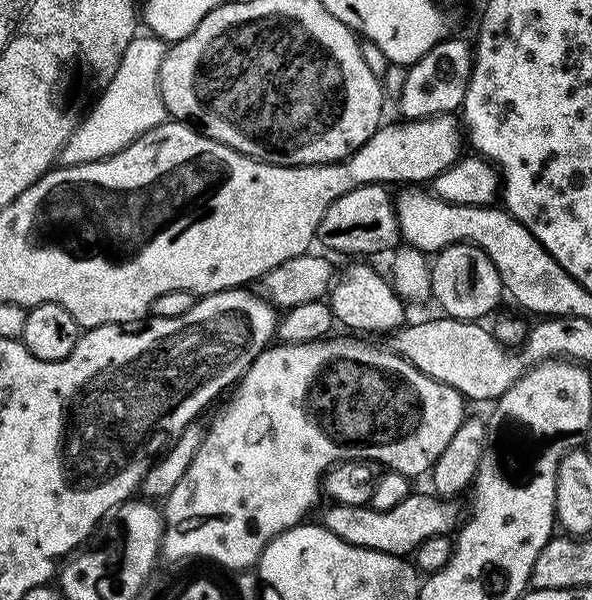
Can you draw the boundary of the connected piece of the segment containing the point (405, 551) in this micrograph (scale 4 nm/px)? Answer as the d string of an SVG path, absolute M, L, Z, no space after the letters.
M412 492L405 500L401 500L401 504L396 504L394 508L388 510L375 510L369 504L365 506L331 504L324 512L321 524L329 532L333 532L333 536L354 546L386 554L411 556L425 540L442 534L450 535L461 522L458 501L444 500L434 493L426 493Z

